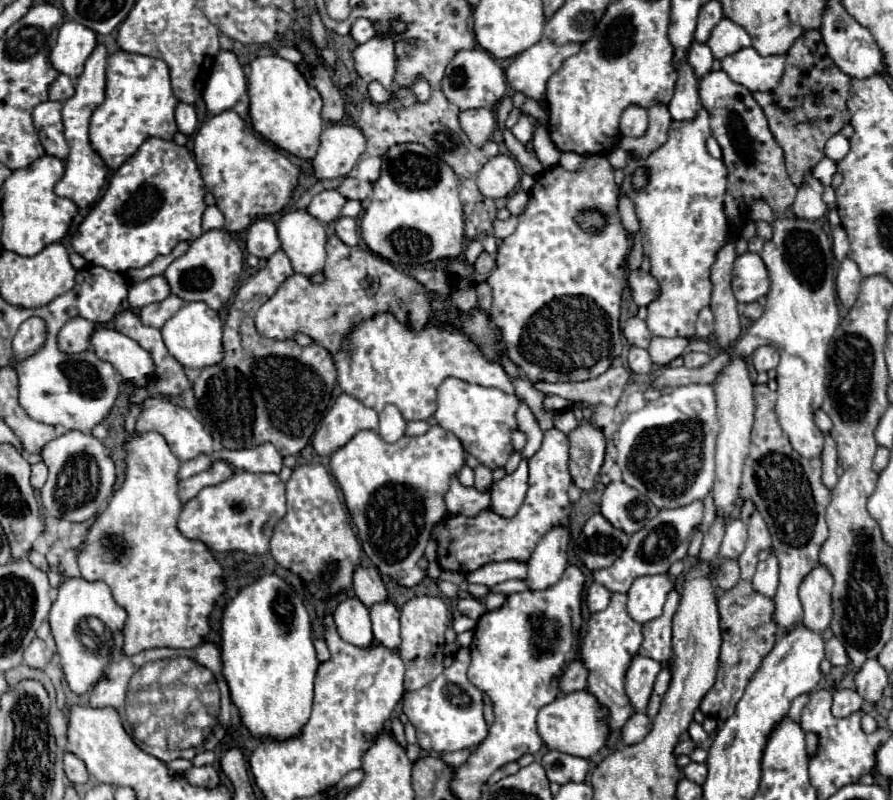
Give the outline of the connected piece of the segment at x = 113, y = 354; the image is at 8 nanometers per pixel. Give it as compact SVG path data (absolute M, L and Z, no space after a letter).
M99 327L93 331L91 337L91 347L97 353L97 357L101 357L101 361L109 361L127 381L135 381L137 385L147 385L147 379L153 373L153 361L149 357L149 353L145 349L141 349L133 339L121 335L115 329L107 329L107 327Z

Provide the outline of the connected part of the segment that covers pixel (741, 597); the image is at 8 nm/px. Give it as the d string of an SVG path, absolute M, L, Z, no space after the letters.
M757 511L751 515L747 527L749 527L749 541L747 541L745 551L739 557L741 579L733 589L725 591L723 597L717 601L719 625L721 625L721 635L723 635L717 681L699 705L699 709L707 717L713 717L717 721L725 721L735 713L735 705L743 697L745 685L749 683L751 675L757 671L761 659L773 649L773 645L777 641L777 625L773 625L773 599L763 597L761 593L757 593L751 587L751 577L759 563L759 559L757 559L759 551L771 549L771 533L769 533L763 517Z

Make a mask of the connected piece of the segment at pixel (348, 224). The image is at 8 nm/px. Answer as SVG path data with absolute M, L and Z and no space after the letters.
M339 217L335 221L335 231L337 237L347 243L347 245L357 245L359 237L357 237L357 221L353 217Z

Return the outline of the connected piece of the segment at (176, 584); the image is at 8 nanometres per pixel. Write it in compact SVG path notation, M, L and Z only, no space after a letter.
M133 431L131 439L123 443L123 449L127 479L85 537L85 553L79 553L77 557L81 577L87 581L105 581L113 591L115 601L129 613L123 629L125 655L135 655L155 647L191 649L209 633L209 615L217 597L225 593L223 569L213 559L205 543L187 539L177 529L177 517L181 513L181 501L177 497L179 459L171 453L161 433Z

